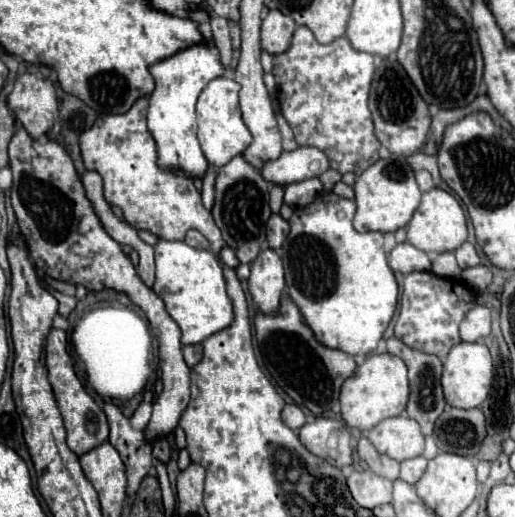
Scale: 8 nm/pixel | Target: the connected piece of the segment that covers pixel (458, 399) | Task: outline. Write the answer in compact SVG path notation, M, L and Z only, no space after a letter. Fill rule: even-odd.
M458 343L456 347L452 347L452 351L444 361L442 371L444 397L452 407L458 409L480 407L492 389L492 377L494 377L494 365L488 347L484 343Z

